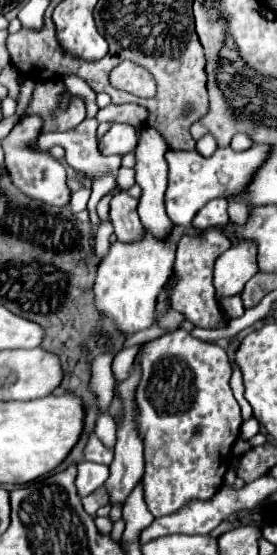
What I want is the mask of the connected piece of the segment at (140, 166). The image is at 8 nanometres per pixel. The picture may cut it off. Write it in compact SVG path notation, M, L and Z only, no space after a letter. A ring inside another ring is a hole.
M144 127L140 133L140 141L134 149L136 155L136 183L142 187L142 197L138 203L138 215L142 219L142 225L152 231L156 237L166 237L170 233L170 229L174 227L172 221L168 219L166 211L164 211L164 191L166 191L166 179L168 179L168 163L164 159L164 155L168 153L168 143L166 139L154 129L154 127Z

